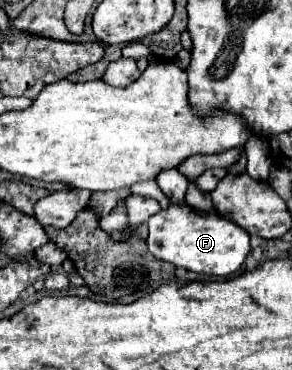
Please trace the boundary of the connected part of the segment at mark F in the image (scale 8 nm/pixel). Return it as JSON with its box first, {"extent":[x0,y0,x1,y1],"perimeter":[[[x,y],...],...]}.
{"extent":[149,170,249,276],"perimeter":[[[165,170],[157,176],[157,184],[169,198],[169,206],[149,218],[149,252],[173,266],[187,268],[191,272],[201,272],[209,276],[229,276],[237,272],[249,254],[249,234],[235,222],[213,214],[199,212],[185,202],[185,190],[189,180],[179,170]]]}

